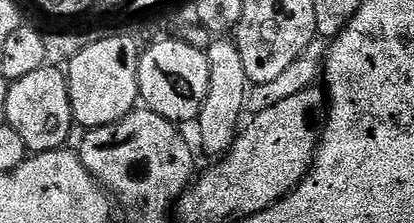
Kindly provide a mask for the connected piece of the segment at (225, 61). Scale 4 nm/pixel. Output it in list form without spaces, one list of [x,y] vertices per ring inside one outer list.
[[[214,39],[204,50],[208,59],[208,95],[196,122],[198,133],[202,136],[202,149],[206,153],[221,155],[230,150],[230,144],[240,132],[242,113],[247,108],[247,92],[251,88],[248,75],[244,75],[244,63],[240,59],[237,40]]]

